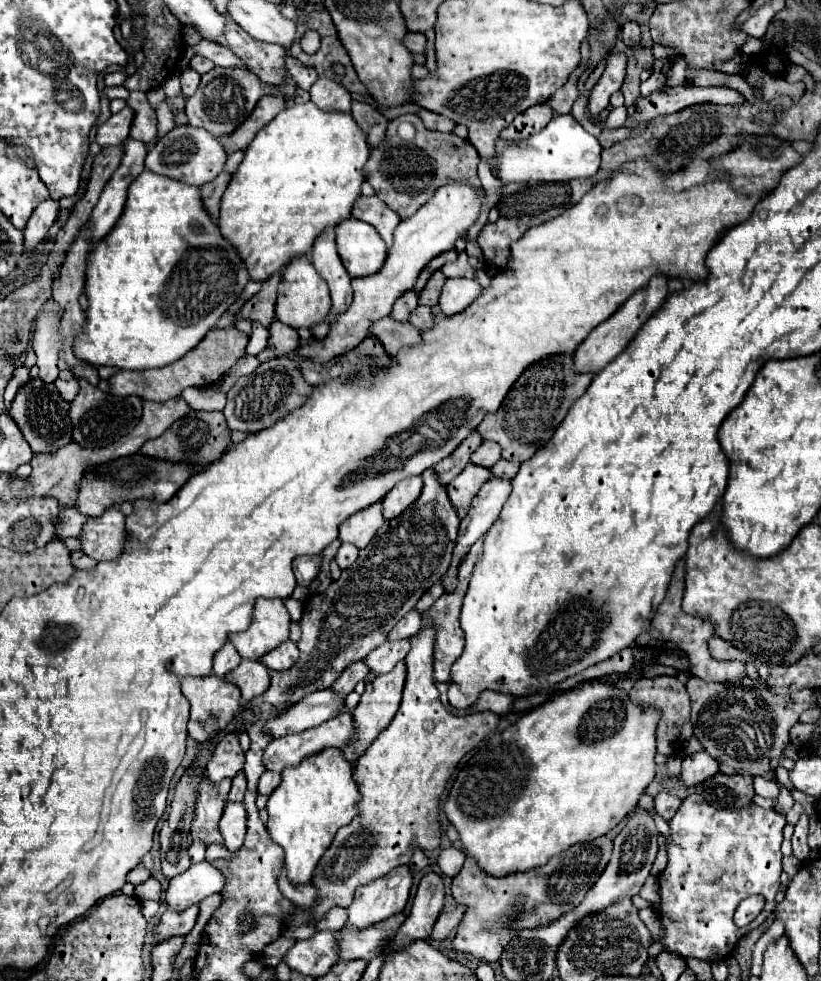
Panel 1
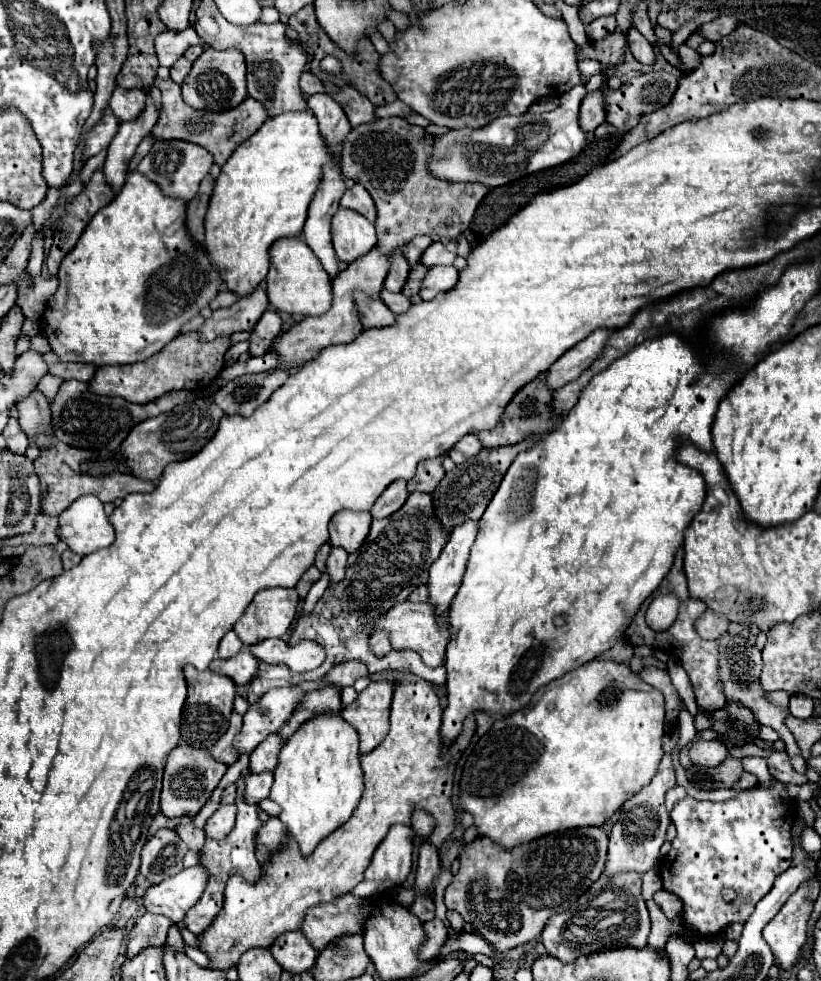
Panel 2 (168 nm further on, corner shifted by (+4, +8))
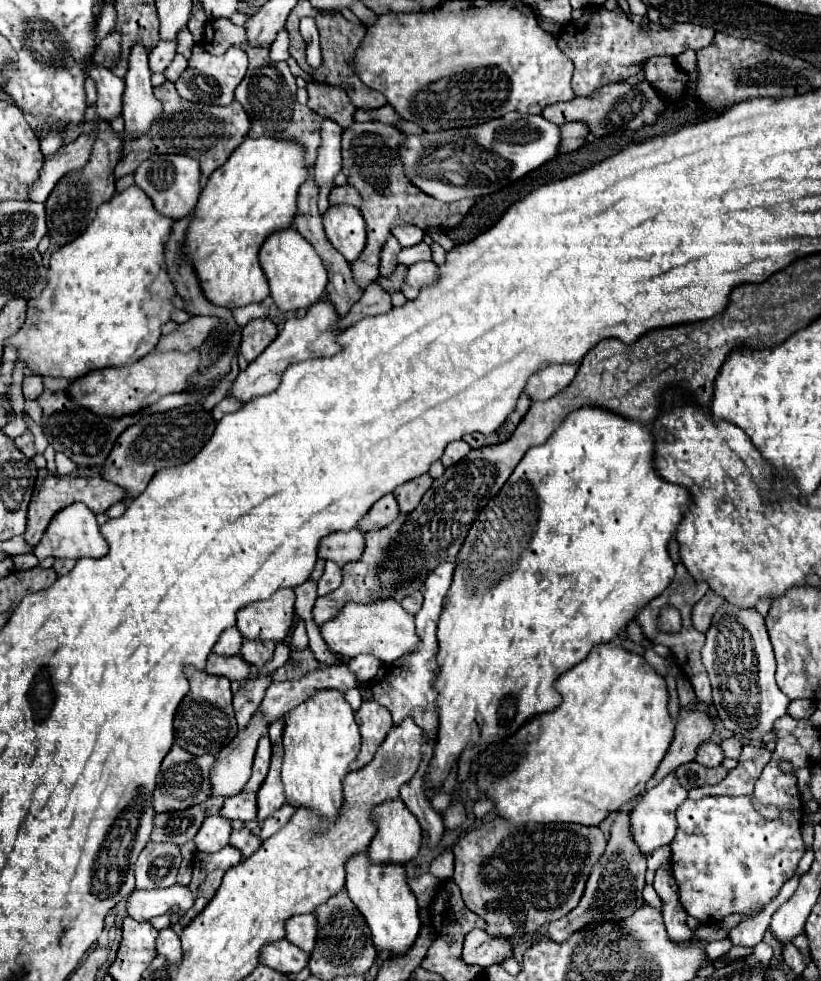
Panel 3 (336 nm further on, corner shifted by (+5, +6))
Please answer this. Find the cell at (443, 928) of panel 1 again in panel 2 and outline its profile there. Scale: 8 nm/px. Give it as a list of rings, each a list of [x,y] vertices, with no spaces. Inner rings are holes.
[[[434,917],[432,921],[424,923],[424,933],[426,933],[426,939],[424,939],[424,943],[422,943],[420,951],[418,951],[418,959],[432,961],[438,955],[442,943],[446,941],[446,927],[444,927],[444,923],[440,919]]]

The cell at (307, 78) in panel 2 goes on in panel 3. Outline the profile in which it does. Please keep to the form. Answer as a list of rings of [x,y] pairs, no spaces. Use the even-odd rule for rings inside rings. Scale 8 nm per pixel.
[[[307,83],[309,101],[307,107],[319,113],[321,117],[329,117],[337,121],[343,129],[353,125],[355,105],[349,101],[349,95],[341,87],[321,85],[321,83]]]

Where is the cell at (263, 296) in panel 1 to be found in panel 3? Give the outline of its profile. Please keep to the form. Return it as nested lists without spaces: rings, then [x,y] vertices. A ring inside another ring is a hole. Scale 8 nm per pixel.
[[[203,315],[193,317],[191,321],[179,325],[177,331],[173,331],[171,335],[163,335],[161,341],[157,343],[157,349],[163,349],[163,351],[197,349],[205,343],[205,337],[213,333],[215,325],[219,325],[219,317],[203,317]]]

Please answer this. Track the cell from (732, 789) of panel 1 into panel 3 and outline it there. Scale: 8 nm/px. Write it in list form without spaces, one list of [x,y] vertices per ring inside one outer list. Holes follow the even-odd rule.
[[[697,761],[685,763],[681,767],[677,767],[677,777],[679,783],[685,789],[693,789],[693,787],[705,787],[705,785],[717,785],[719,781],[723,781],[727,777],[727,769],[723,765],[707,769],[703,765],[699,765]]]

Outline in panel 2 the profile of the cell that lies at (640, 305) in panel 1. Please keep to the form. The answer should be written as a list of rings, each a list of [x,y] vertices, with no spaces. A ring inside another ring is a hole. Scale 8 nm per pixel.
[[[598,329],[590,337],[586,337],[578,345],[574,345],[570,351],[566,351],[556,363],[552,363],[548,367],[546,385],[554,391],[554,389],[560,389],[566,383],[578,379],[580,373],[584,369],[588,369],[594,359],[598,359],[598,355],[604,349],[608,335],[610,335],[608,329]]]

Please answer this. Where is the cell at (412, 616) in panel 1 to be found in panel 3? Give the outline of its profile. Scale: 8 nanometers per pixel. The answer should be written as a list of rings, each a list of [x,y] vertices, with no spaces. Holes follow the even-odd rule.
[[[361,655],[361,657],[353,657],[349,659],[349,669],[353,669],[353,673],[357,675],[359,681],[369,681],[377,675],[379,667],[381,667],[381,661],[373,655]]]

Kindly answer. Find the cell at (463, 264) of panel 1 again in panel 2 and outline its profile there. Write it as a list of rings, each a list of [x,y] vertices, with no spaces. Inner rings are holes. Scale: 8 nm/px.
[[[432,243],[424,253],[422,253],[422,259],[420,263],[426,265],[426,267],[434,267],[434,265],[452,265],[456,259],[456,253],[448,251],[444,243]]]

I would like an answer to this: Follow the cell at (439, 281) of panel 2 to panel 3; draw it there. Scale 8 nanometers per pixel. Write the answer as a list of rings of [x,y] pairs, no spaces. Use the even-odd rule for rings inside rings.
[[[421,261],[409,267],[407,277],[405,277],[405,285],[403,285],[403,295],[407,299],[415,299],[421,291],[421,287],[425,285],[433,285],[439,277],[439,267],[433,261]]]

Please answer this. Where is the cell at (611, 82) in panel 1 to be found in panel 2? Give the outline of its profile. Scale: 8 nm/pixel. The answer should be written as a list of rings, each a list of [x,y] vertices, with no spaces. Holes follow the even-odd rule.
[[[602,91],[588,93],[580,105],[580,127],[584,133],[592,133],[598,125],[602,125],[606,119],[604,115],[604,103],[602,103]]]

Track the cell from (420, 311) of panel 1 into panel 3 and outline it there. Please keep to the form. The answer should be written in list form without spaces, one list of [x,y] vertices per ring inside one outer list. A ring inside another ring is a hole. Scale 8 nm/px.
[[[373,281],[363,297],[357,301],[357,305],[353,305],[353,309],[349,311],[347,317],[341,319],[341,325],[343,327],[351,327],[353,323],[357,323],[359,319],[363,317],[369,317],[369,315],[381,315],[381,313],[389,313],[393,309],[391,305],[391,297],[385,289],[381,289],[379,281]]]

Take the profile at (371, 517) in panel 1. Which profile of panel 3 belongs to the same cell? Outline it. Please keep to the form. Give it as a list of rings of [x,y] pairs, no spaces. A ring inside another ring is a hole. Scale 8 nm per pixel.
[[[359,527],[351,531],[335,531],[321,539],[319,557],[325,561],[335,561],[337,565],[345,565],[349,561],[357,561],[365,549],[365,533]]]

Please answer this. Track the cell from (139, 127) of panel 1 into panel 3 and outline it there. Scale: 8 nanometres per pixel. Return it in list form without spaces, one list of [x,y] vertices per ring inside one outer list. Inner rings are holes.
[[[93,65],[89,69],[89,77],[97,83],[97,115],[103,121],[113,121],[121,115],[123,105],[123,91],[125,83],[117,75],[111,73],[111,69]]]

